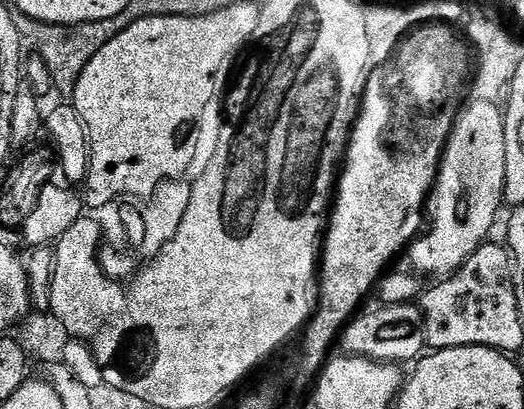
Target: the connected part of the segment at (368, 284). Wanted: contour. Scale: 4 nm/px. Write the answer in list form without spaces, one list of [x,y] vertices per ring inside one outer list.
[[[446,24],[419,26],[422,27],[412,31],[379,66],[377,63],[371,69],[366,92],[362,95],[360,113],[348,139],[348,153],[336,186],[336,201],[328,218],[324,249],[320,254],[316,309],[304,327],[304,349],[309,355],[307,368],[310,372],[321,371],[331,353],[330,345],[339,341],[347,322],[359,313],[358,305],[369,294],[371,297],[378,279],[387,273],[391,265],[389,262],[419,237],[424,226],[424,207],[438,176],[442,152],[450,141],[454,120],[464,106],[462,93],[466,90],[466,77],[470,74],[471,47],[467,39],[459,31],[458,35],[456,31],[449,30]]]

